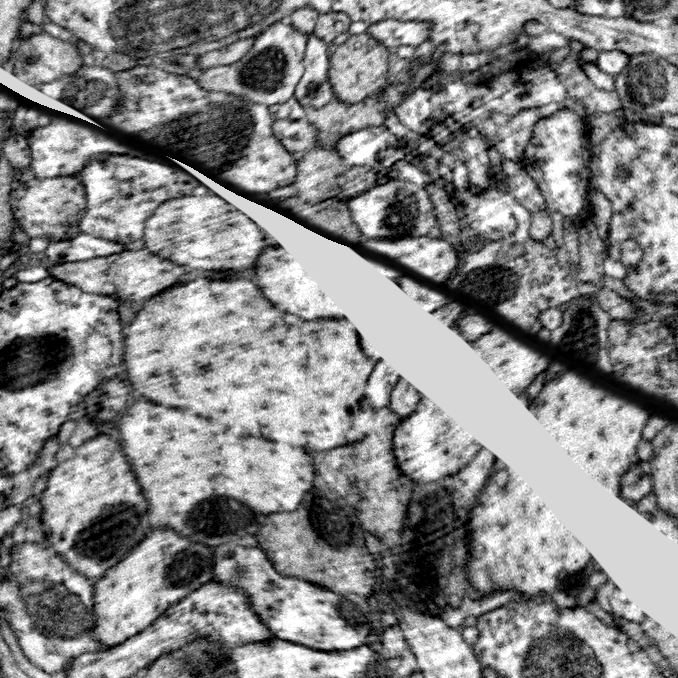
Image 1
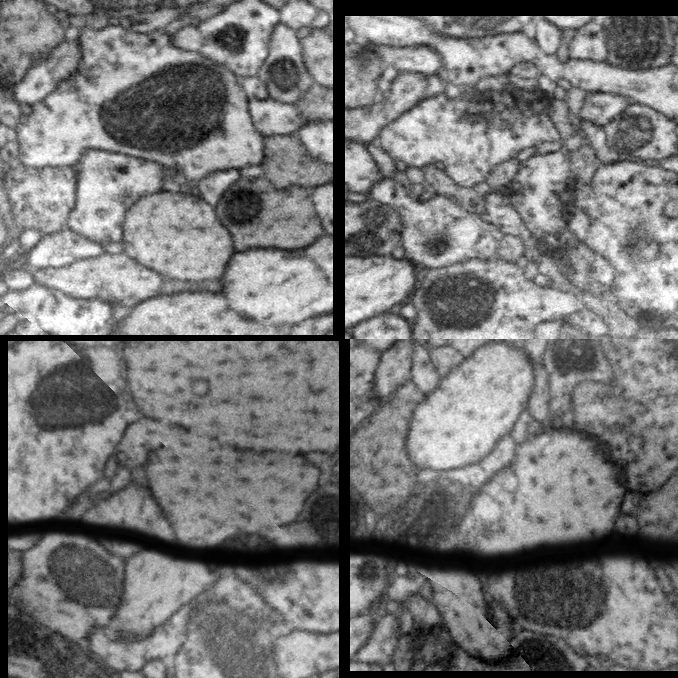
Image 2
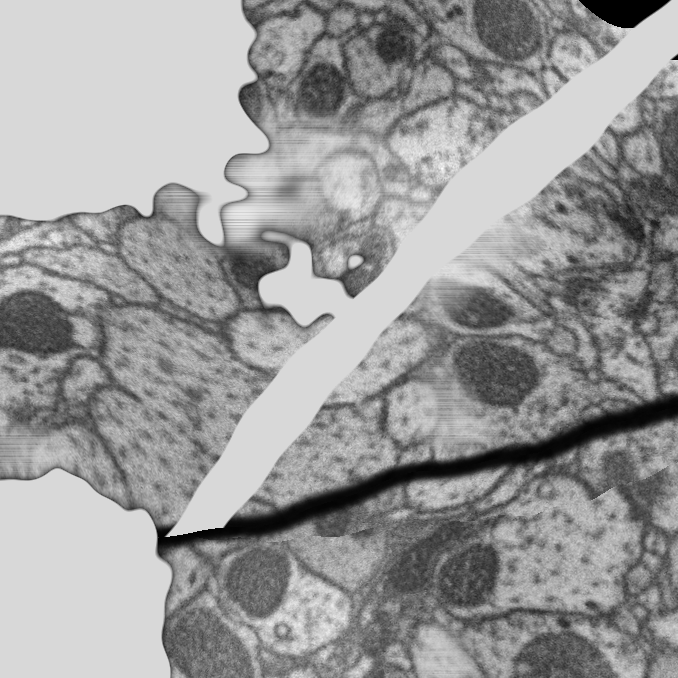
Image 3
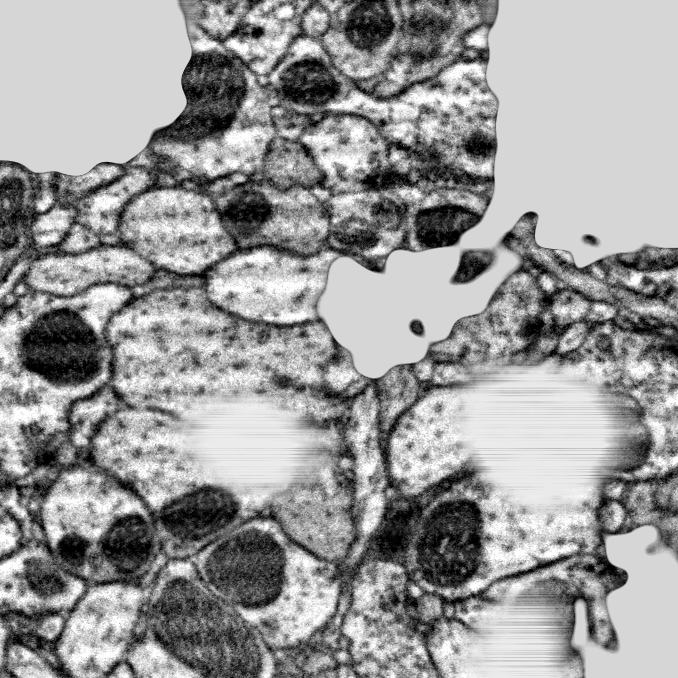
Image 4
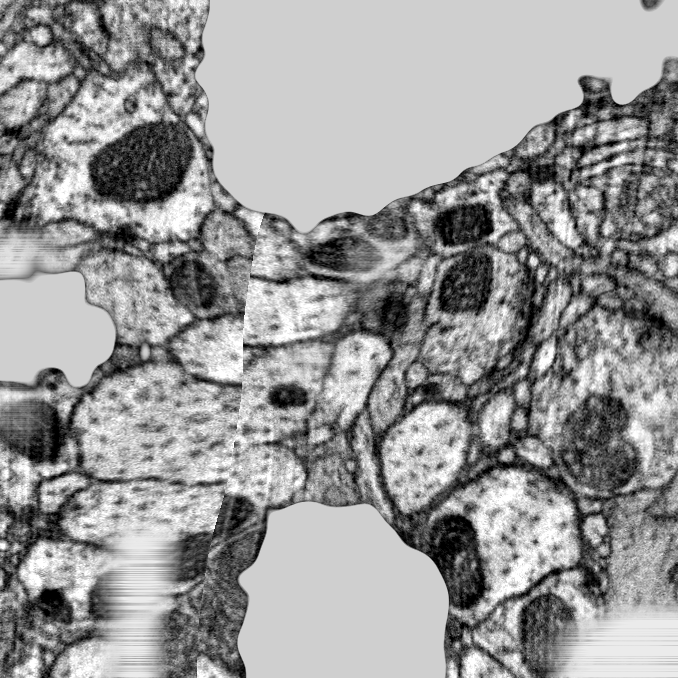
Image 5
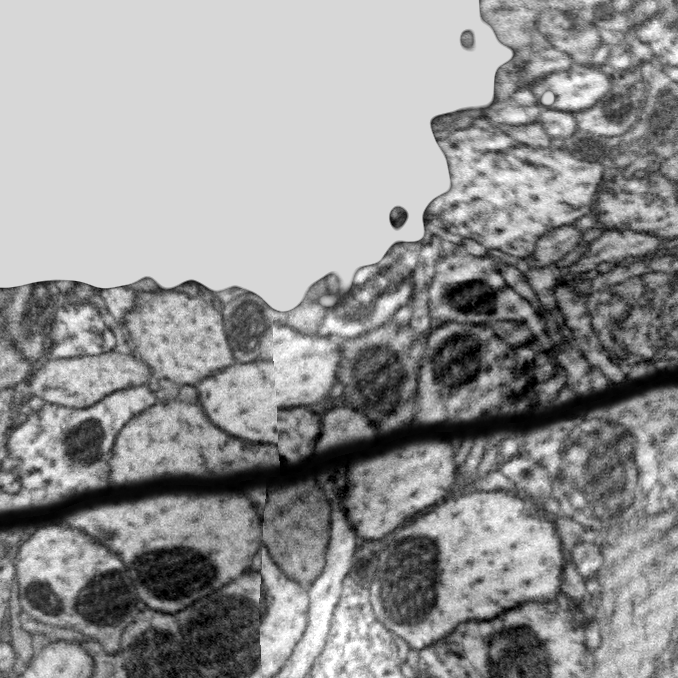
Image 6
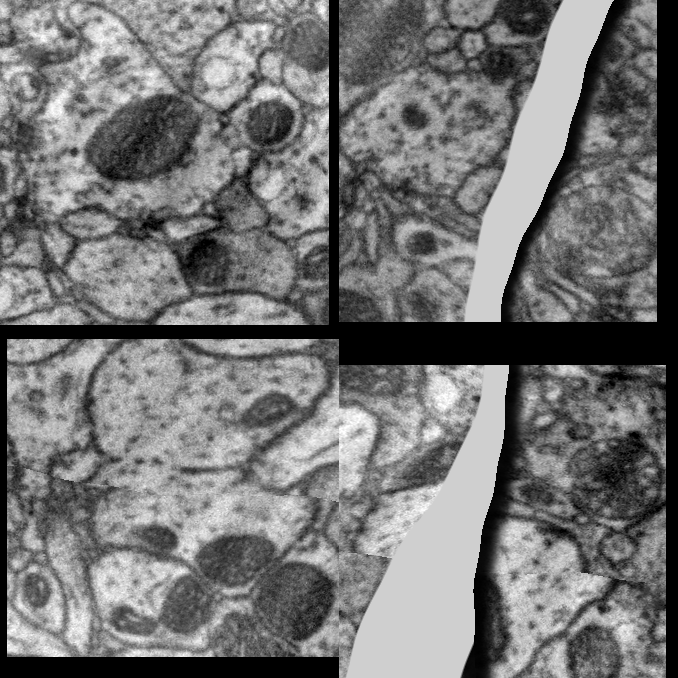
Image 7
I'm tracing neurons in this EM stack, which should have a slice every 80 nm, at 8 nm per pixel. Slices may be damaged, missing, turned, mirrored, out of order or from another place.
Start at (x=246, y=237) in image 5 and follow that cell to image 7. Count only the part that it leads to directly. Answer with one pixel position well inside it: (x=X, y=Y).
(x=239, y=210)

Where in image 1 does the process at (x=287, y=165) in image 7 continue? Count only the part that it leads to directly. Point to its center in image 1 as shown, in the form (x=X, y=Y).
(x=378, y=147)

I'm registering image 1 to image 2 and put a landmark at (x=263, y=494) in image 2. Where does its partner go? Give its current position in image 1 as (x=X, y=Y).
(x=259, y=479)

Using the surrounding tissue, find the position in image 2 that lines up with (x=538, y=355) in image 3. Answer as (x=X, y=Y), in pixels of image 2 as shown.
(x=489, y=273)

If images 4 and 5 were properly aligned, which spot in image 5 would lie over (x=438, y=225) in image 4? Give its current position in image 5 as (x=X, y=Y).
(x=449, y=225)

